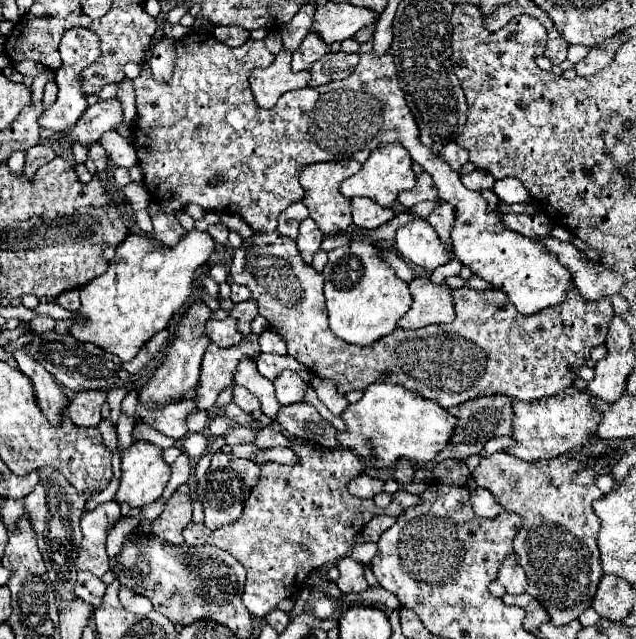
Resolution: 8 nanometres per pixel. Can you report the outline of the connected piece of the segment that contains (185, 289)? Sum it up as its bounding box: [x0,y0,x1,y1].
[69,231,215,363]

